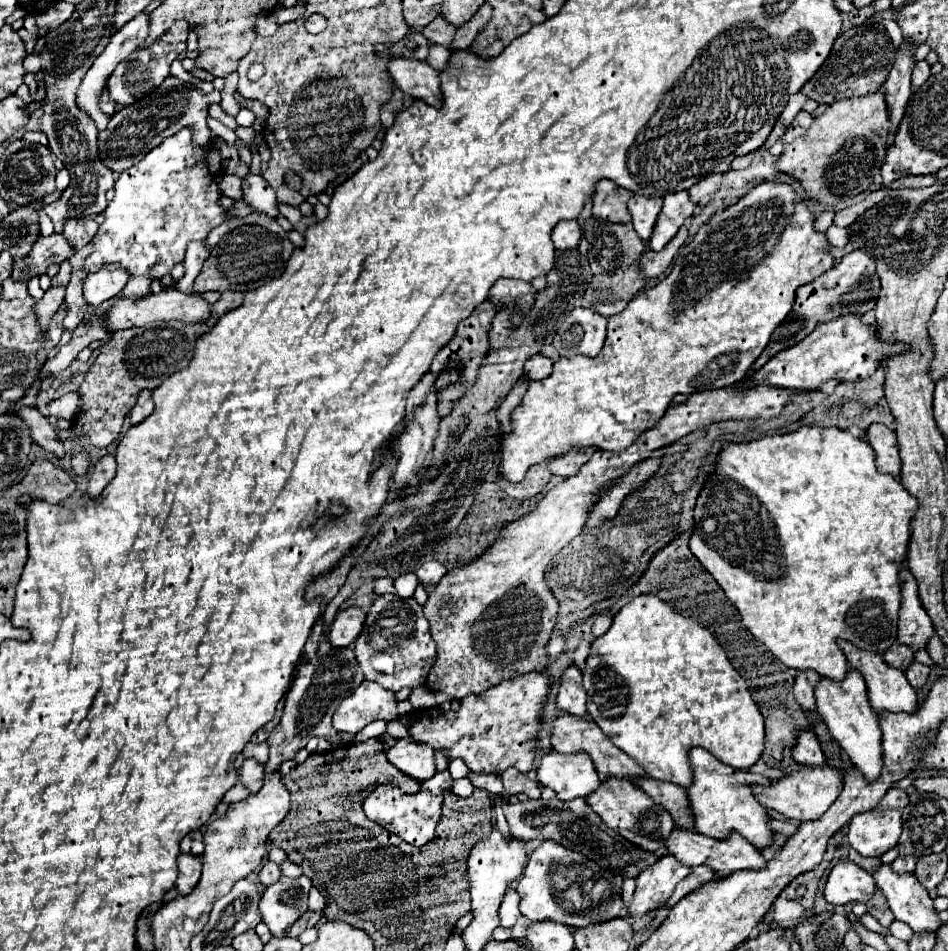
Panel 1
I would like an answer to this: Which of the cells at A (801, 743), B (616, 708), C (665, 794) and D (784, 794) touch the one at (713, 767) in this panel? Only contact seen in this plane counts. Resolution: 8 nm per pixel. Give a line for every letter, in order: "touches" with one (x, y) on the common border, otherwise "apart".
A: apart
B: touches (713, 756)
C: touches (688, 808)
D: touches (754, 794)

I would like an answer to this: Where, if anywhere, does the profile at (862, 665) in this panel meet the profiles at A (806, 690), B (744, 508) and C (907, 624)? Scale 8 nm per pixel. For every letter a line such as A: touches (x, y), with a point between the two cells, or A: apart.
A: apart
B: touches (853, 644)
C: apart

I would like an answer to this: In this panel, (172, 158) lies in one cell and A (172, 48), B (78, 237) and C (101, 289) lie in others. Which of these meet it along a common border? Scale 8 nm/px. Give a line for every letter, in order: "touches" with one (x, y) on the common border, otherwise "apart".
A: apart
B: touches (94, 234)
C: touches (112, 264)

